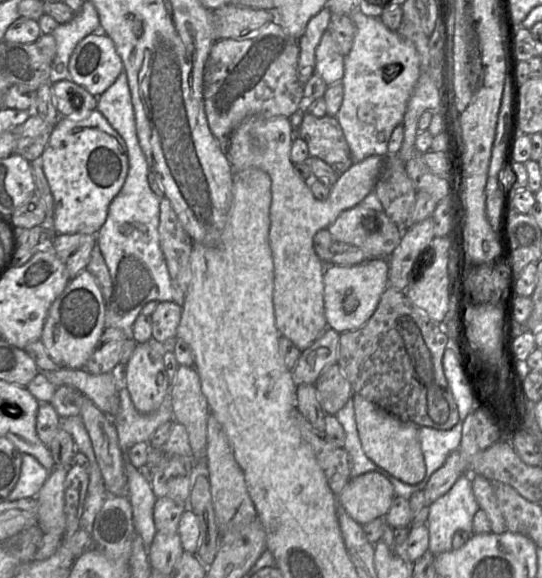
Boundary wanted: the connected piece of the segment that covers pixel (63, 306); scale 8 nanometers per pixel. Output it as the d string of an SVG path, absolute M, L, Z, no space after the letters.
M87 269L71 279L52 303L40 340L60 368L84 369L105 329L105 304L95 277Z

